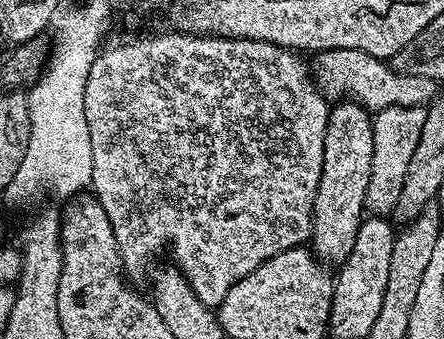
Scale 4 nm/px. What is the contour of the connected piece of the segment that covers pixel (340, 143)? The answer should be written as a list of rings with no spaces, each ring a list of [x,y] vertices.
[[[344,99],[334,103],[327,118],[327,134],[323,138],[323,170],[313,203],[311,251],[329,266],[340,266],[355,246],[355,234],[366,211],[365,191],[371,178],[373,116],[368,108]]]

